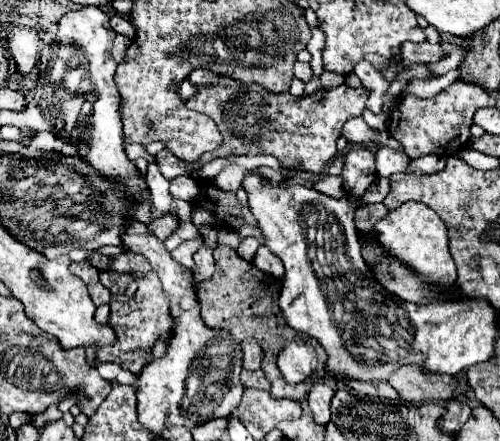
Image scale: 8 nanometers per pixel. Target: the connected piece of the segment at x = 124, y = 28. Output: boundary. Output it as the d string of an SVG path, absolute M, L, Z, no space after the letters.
M113 16L113 18L111 18L111 28L113 28L117 34L123 34L123 36L127 36L127 38L135 38L133 26L131 26L129 22L125 22L123 18L119 18L119 16Z

